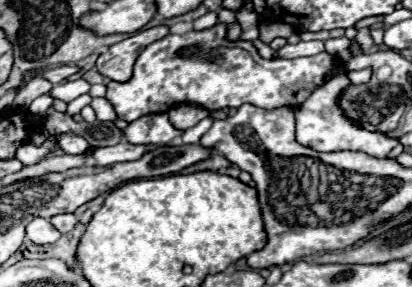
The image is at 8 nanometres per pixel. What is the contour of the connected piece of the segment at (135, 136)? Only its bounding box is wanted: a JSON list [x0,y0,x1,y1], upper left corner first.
[124,113,184,145]

